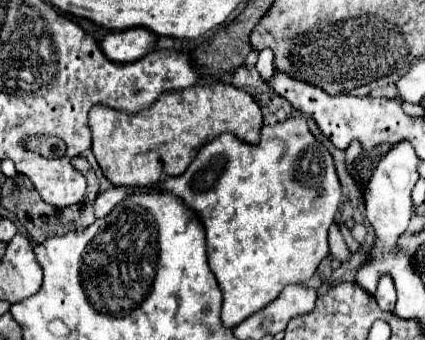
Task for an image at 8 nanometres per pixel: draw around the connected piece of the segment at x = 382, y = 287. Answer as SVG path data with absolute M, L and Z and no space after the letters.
M381 277L375 299L383 311L393 311L393 307L395 307L395 285L389 277Z

